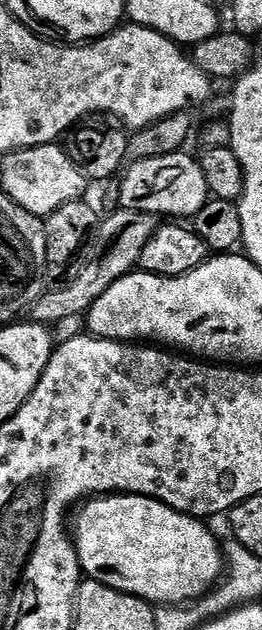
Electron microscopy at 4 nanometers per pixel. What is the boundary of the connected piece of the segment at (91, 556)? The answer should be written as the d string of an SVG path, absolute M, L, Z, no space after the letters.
M100 495L88 500L78 512L73 517L73 540L79 568L90 580L149 601L156 607L188 604L220 584L225 572L225 553L221 541L219 545L200 518L178 513L152 497L134 495Z

